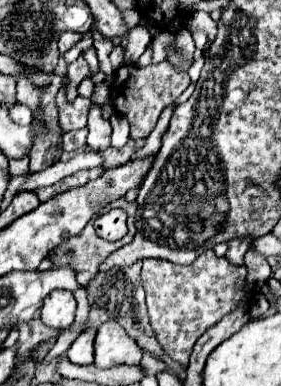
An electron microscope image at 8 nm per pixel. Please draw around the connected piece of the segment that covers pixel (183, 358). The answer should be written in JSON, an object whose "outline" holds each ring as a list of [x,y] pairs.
{"outline":[[[213,250],[203,252],[193,266],[177,266],[167,260],[143,260],[141,282],[147,292],[151,326],[161,348],[179,364],[189,364],[189,354],[197,338],[229,314],[245,298],[245,266],[231,266],[217,258]]]}

